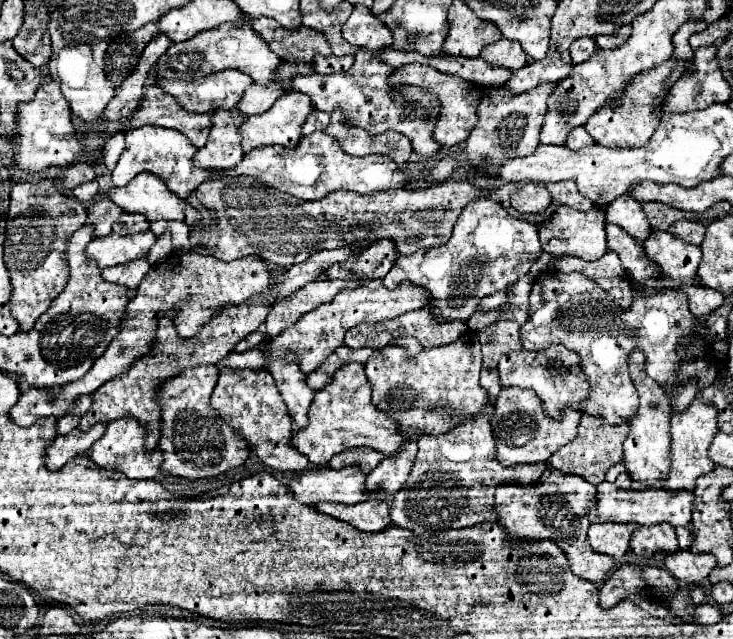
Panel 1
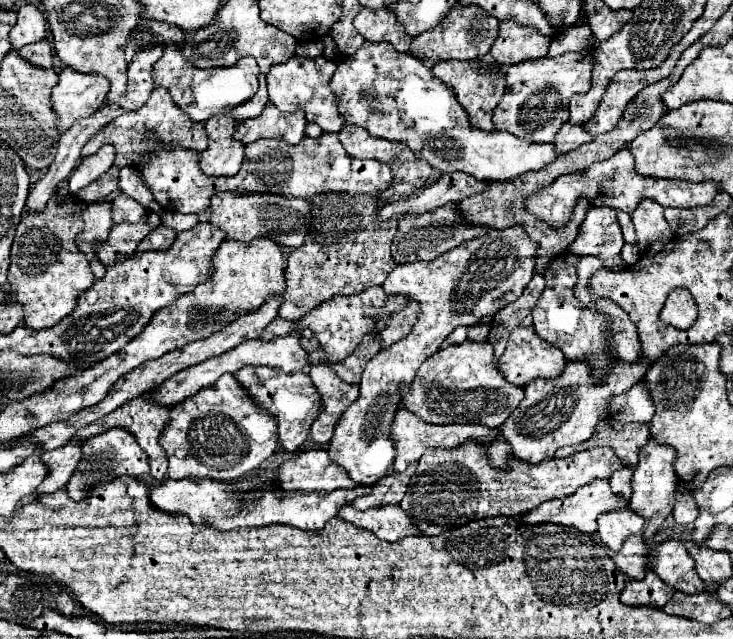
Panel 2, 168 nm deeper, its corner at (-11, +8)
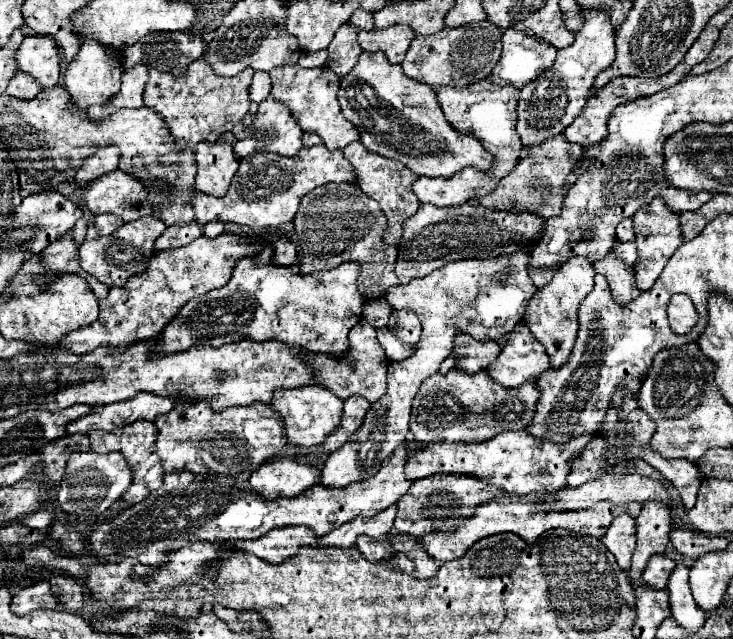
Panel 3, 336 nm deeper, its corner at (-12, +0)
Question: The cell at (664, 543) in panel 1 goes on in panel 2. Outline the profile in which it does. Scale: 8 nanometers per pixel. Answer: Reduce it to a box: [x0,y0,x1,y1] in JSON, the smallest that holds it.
[647,540,705,594]

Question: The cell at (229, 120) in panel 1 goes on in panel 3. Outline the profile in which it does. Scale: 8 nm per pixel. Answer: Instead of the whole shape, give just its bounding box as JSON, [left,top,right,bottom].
[196,144,238,196]

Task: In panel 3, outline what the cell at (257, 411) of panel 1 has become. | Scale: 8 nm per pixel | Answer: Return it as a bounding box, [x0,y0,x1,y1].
[272,386,344,448]

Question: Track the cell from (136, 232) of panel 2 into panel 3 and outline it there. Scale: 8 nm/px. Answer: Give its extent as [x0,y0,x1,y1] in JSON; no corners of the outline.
[80,216,166,288]

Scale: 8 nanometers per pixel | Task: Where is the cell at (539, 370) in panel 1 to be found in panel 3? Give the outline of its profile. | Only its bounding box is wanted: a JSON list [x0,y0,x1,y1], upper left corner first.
[488,324,548,388]

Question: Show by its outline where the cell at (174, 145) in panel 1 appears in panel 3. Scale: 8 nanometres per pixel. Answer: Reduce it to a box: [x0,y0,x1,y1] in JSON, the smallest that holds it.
[192,144,356,230]

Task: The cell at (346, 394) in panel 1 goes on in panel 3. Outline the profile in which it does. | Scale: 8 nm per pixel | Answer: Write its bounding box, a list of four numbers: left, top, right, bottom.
[408,430,594,496]

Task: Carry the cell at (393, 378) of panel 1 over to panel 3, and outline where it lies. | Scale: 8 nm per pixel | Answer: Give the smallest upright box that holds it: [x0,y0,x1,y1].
[410,368,540,442]

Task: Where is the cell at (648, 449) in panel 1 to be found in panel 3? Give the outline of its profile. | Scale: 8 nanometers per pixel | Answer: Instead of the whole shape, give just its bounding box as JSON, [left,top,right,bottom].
[628,502,672,584]

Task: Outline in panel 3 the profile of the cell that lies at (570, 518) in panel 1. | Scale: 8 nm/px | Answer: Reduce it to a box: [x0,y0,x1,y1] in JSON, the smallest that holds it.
[642,554,676,590]

